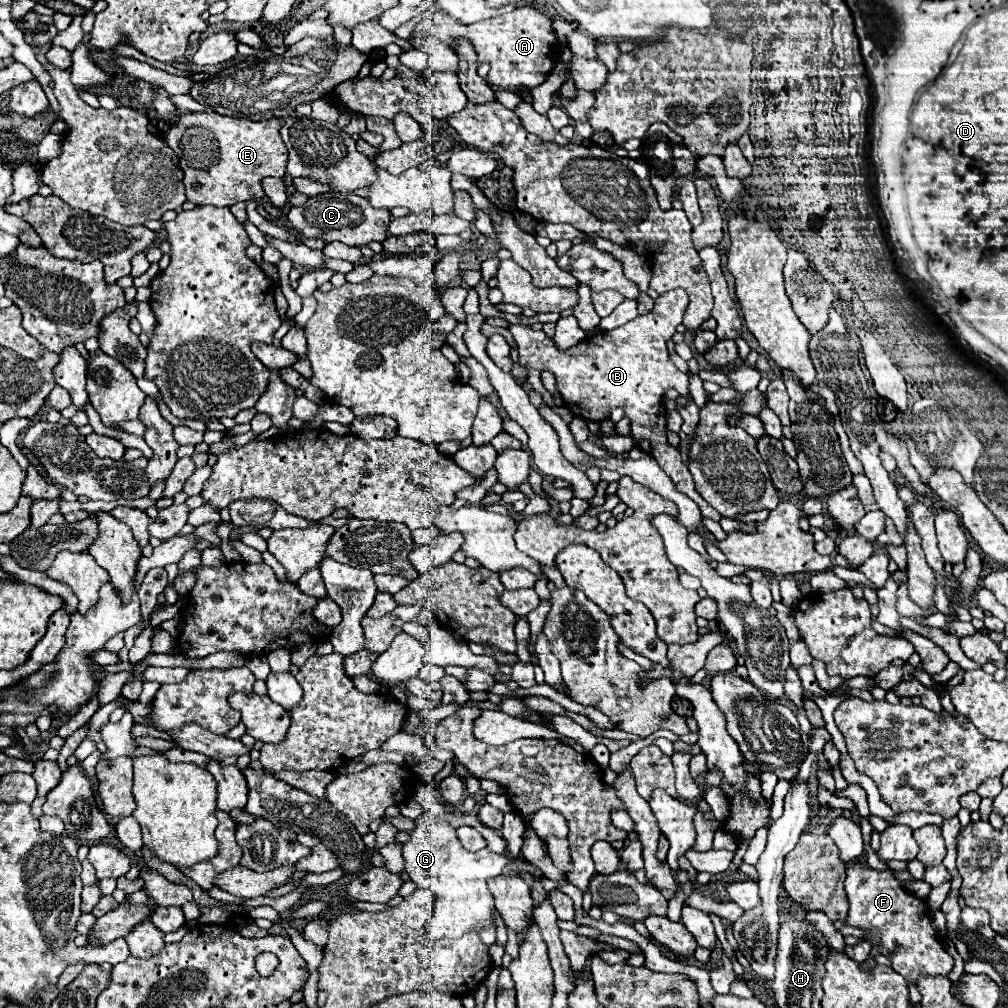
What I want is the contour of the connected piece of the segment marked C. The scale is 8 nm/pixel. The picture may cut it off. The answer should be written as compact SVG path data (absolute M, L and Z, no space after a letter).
M325 192L315 198L307 198L307 202L301 206L293 206L287 214L287 222L303 238L321 238L327 244L339 240L349 246L363 246L371 240L383 242L387 238L387 226L391 222L391 214L387 208L383 210L373 208L367 198L361 198L357 194Z

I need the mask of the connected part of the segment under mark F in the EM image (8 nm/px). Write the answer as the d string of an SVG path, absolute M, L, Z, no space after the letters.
M863 856L849 860L845 864L845 872L845 892L849 898L847 924L865 928L871 940L879 940L875 944L881 944L881 954L891 960L895 972L899 972L907 982L917 982L921 974L947 976L951 972L953 958L937 940L937 934L931 928L927 904L923 900L905 890L889 868L875 870Z

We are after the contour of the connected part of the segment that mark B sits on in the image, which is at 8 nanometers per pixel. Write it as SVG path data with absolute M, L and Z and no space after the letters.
M683 288L669 290L655 300L649 314L637 316L611 332L595 332L593 338L589 336L567 350L559 350L553 338L549 338L543 330L533 330L519 324L509 326L509 330L519 348L519 364L553 372L561 398L571 414L587 422L603 422L613 408L623 408L625 416L631 420L631 438L635 446L659 462L675 486L699 504L705 518L719 522L721 514L695 490L691 472L683 466L681 452L667 442L667 410L663 406L663 394L667 388L675 388L681 396L689 392L689 376L673 366L667 352L667 340L673 338L677 326L681 324L685 308L687 292L683 292Z

